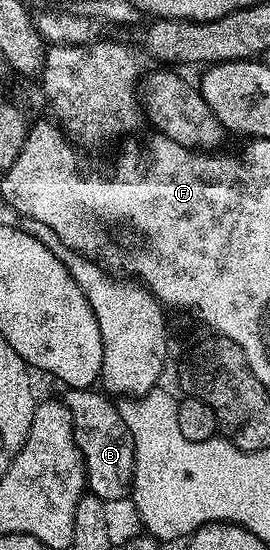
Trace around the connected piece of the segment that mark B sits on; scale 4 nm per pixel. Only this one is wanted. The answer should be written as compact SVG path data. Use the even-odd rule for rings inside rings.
M95 388L68 389L66 393L61 401L72 416L76 448L80 450L86 470L86 489L104 502L128 497L135 471L135 449L118 405L106 393Z

